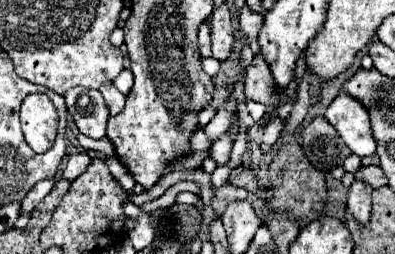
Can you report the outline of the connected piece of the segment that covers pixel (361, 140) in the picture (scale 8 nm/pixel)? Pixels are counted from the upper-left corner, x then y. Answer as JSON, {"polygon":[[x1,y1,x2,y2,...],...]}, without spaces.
{"polygon":[[338,94,326,110,326,120,338,130,344,144,356,156,370,156,376,152,376,144,370,132,370,118,360,102,346,94]]}

